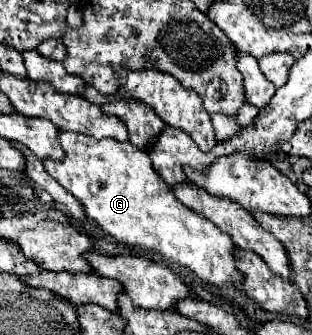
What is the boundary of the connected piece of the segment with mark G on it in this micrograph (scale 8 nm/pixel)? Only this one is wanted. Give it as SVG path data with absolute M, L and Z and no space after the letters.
M60 132L60 144L64 146L66 158L64 162L44 162L46 172L70 194L74 194L80 204L84 206L86 214L110 236L118 242L130 246L144 246L148 250L158 250L168 260L178 262L180 266L190 268L200 280L216 286L240 286L246 282L246 276L236 268L236 244L228 234L220 228L212 226L204 216L188 210L180 200L176 200L174 192L166 186L166 182L156 174L150 156L144 150L138 150L130 142L116 142L116 140L92 140L84 134Z

